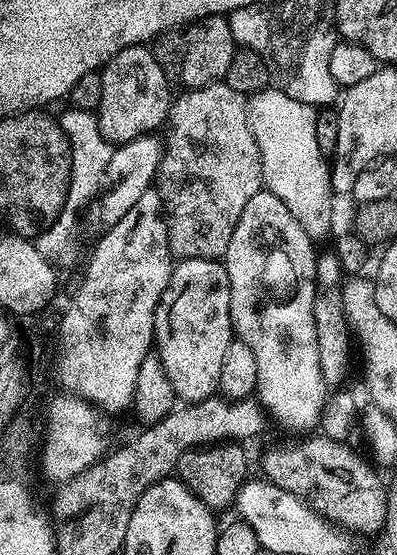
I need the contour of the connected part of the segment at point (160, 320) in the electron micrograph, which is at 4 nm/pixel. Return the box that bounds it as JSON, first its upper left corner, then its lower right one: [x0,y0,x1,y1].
[153,258,235,403]

